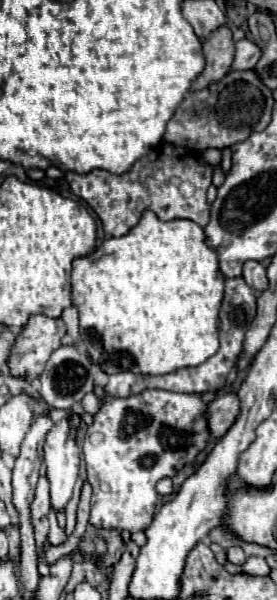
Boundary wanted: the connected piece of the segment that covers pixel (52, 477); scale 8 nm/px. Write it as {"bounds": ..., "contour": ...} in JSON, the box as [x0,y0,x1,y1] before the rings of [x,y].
{"bounds":[43,414,79,510],"contour":[[[67,414],[61,422],[55,422],[47,442],[43,446],[47,480],[51,486],[51,504],[55,510],[65,510],[71,498],[77,474],[79,474],[79,446],[77,428],[71,426],[71,416]]]}

